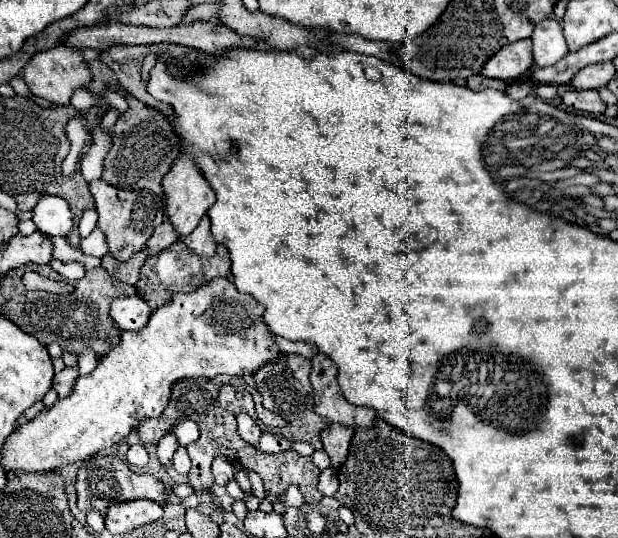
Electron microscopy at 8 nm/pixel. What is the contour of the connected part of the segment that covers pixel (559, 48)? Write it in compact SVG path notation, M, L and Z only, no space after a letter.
M555 17L543 19L543 23L537 23L531 35L531 41L533 41L533 61L537 67L553 65L569 53L561 23Z

